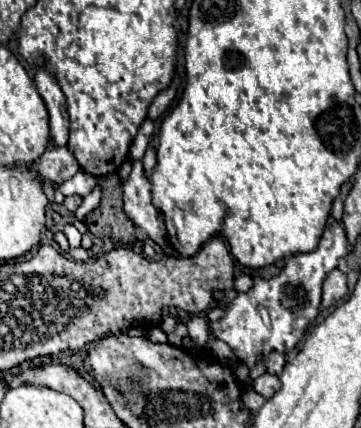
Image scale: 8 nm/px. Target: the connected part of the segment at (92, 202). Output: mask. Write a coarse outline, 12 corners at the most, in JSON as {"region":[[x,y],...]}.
{"region":[[100,188],[84,198],[82,206],[74,212],[82,220],[100,202]]}

